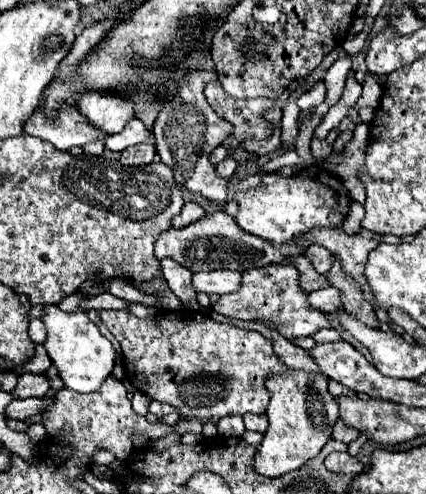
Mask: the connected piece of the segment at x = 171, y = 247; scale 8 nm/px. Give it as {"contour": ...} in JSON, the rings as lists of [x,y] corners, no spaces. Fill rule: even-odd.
{"contour":[[[226,212],[206,214],[204,218],[192,222],[192,226],[186,226],[182,230],[170,228],[156,238],[158,260],[170,256],[172,260],[180,262],[192,272],[200,272],[200,270],[208,272],[208,270],[222,270],[222,268],[244,272],[258,266],[266,266],[266,264],[280,264],[298,254],[304,254],[304,252],[300,250],[300,246],[296,246],[296,242],[288,242],[288,246],[276,246],[272,242],[264,242],[264,238],[260,240],[254,234],[240,230],[240,226],[236,226],[236,220],[228,216]]]}

